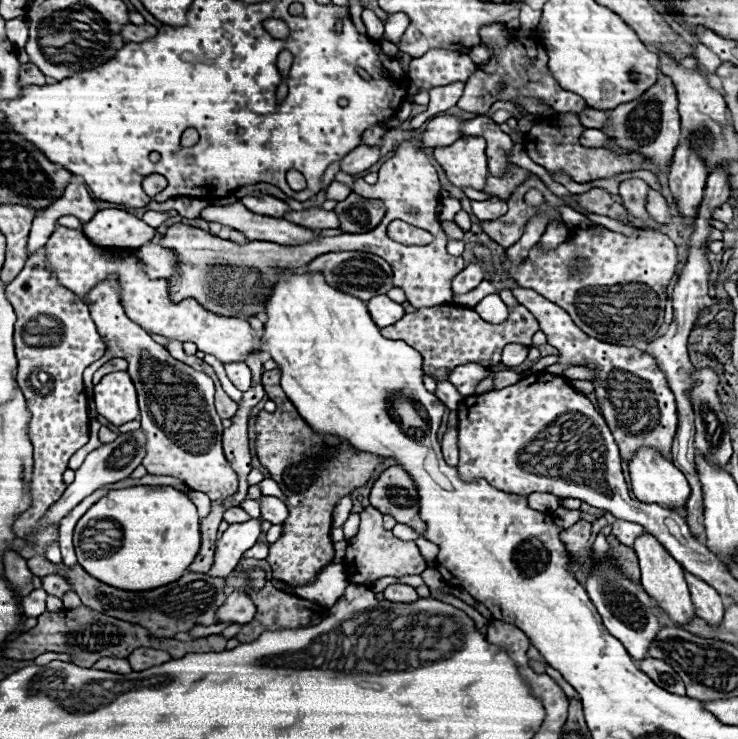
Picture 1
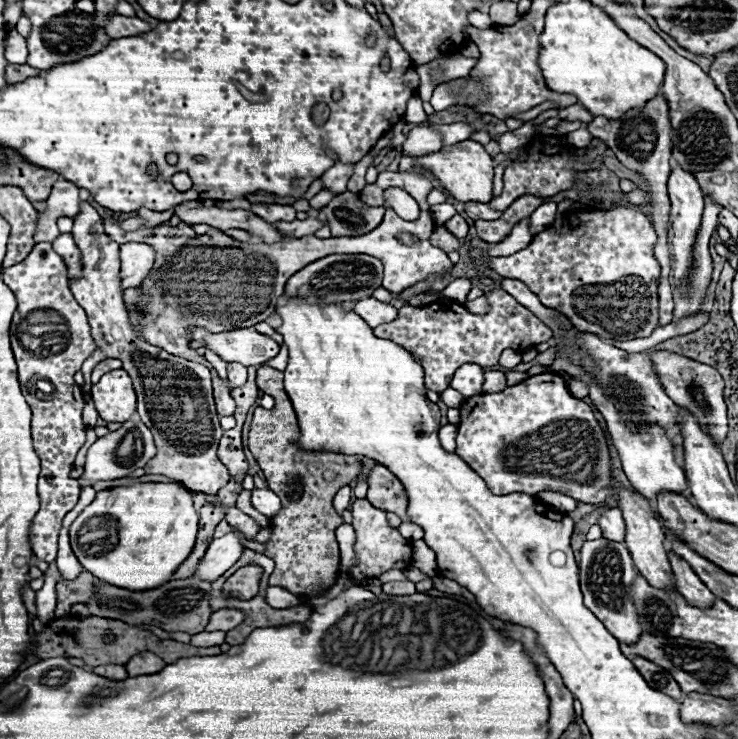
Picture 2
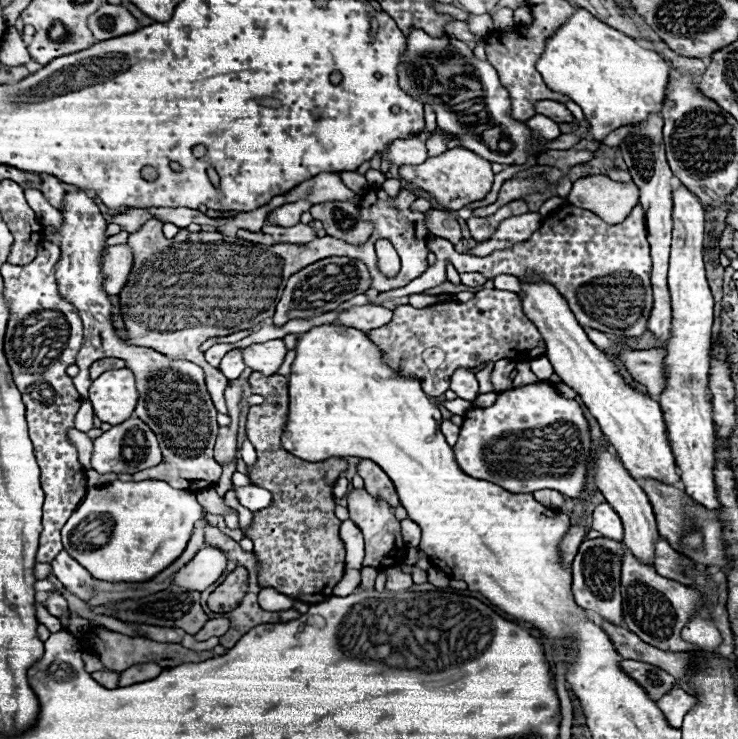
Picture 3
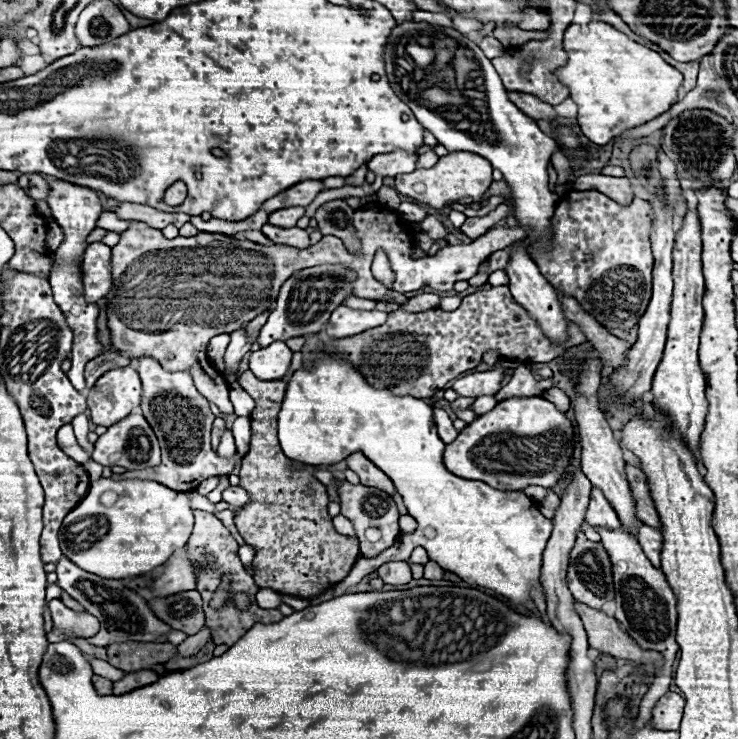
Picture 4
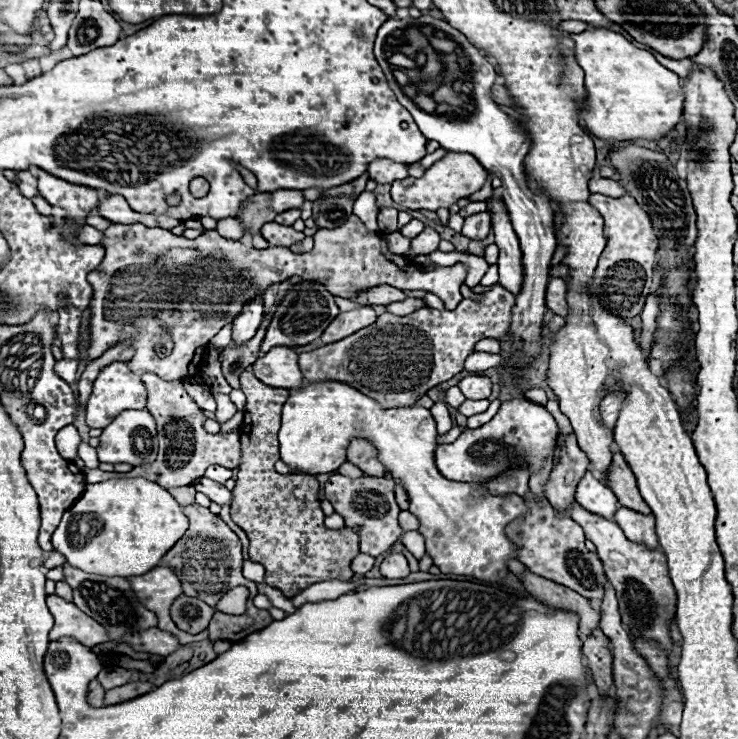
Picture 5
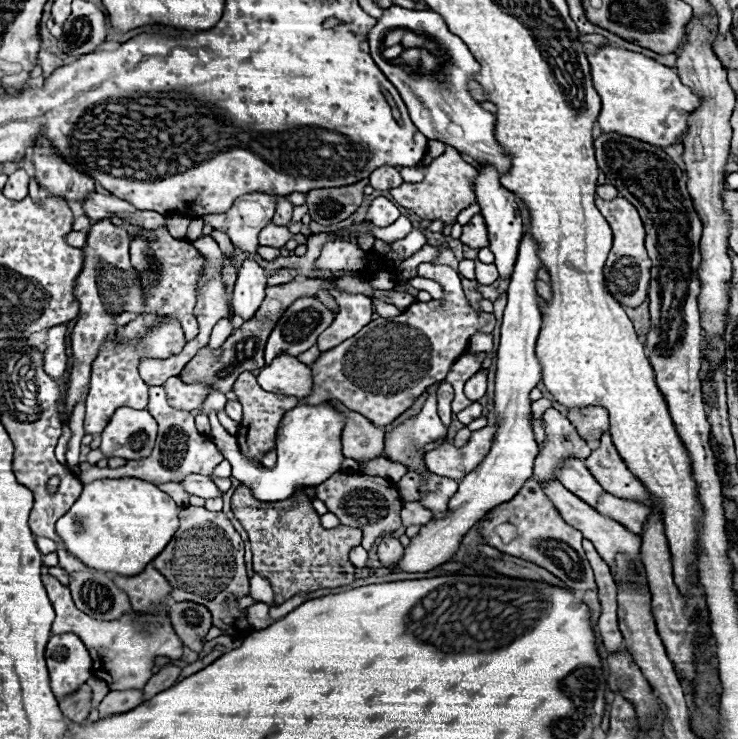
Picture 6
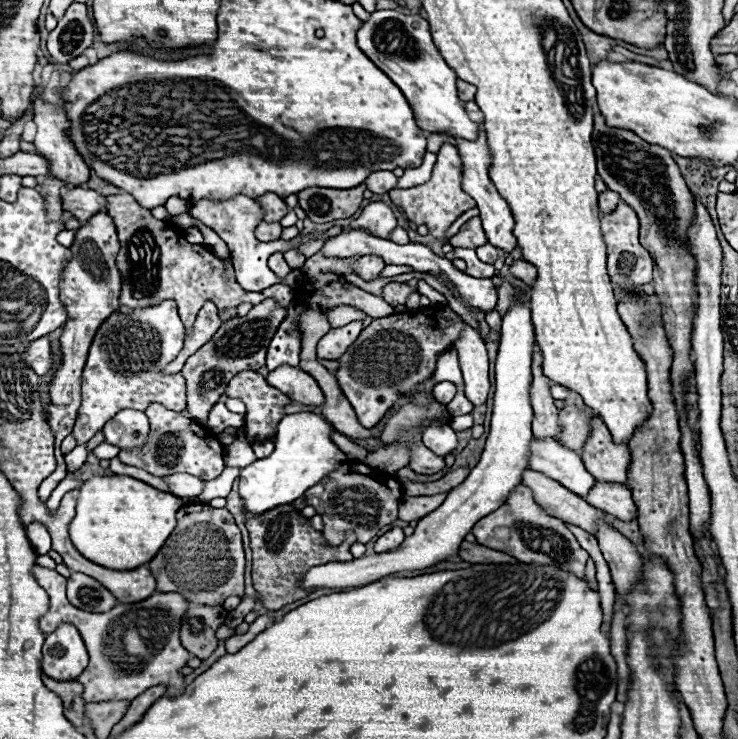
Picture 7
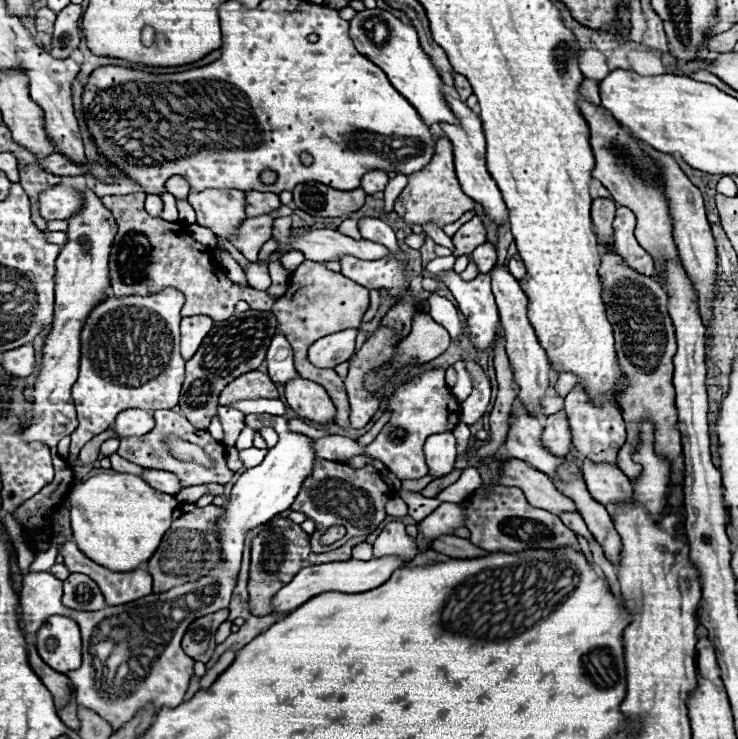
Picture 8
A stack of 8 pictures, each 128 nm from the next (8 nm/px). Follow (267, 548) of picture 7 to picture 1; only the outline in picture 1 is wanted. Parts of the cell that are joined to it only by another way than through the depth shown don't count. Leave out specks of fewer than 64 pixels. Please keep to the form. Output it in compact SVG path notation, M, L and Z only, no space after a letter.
M278 368L262 374L262 386L278 408L276 412L260 412L256 418L256 454L272 480L280 484L290 510L290 516L282 524L282 536L278 542L270 544L266 562L270 564L274 578L290 586L304 586L314 582L318 572L334 558L334 542L330 538L334 506L342 496L364 486L384 458L360 452L352 444L344 442L344 438L332 434L318 436L282 392Z

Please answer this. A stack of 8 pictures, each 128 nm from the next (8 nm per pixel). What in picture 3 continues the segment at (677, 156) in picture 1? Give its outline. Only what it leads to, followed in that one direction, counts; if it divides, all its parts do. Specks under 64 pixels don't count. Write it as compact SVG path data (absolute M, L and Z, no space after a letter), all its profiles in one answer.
M678 186L672 192L674 200L674 230L672 230L672 254L670 254L670 270L668 270L668 286L672 294L672 338L666 346L668 356L666 356L666 376L668 384L666 390L660 394L660 406L664 412L664 422L666 422L666 432L670 438L670 446L676 456L676 464L680 468L682 482L686 486L686 492L702 506L720 510L718 502L718 488L714 480L714 468L716 468L716 448L718 440L714 434L714 422L712 422L712 404L710 404L710 392L708 392L708 370L710 370L710 348L712 348L712 338L710 338L710 328L712 328L712 292L706 282L706 272L704 272L704 208L698 202L696 194L688 192L686 186Z

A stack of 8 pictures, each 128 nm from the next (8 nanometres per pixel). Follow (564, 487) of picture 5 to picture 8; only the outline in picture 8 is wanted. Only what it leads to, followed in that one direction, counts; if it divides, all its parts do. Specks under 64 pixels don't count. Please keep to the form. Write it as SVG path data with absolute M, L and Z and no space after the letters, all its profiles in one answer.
M494 266L494 270L490 272L492 276L492 290L496 296L496 304L500 310L500 326L504 330L504 340L506 340L506 352L510 358L510 364L514 368L514 382L518 384L518 400L524 404L524 408L534 414L536 418L544 418L542 414L542 396L546 396L550 384L548 384L548 372L550 372L550 362L546 358L544 348L538 344L538 338L534 334L532 324L528 322L528 314L526 314L526 304L528 298L524 294L524 290L520 288L520 282L504 268Z

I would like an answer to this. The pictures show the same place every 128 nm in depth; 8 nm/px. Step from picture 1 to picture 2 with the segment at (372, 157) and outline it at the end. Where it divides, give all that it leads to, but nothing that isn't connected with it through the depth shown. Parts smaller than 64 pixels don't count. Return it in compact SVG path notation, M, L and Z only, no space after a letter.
M338 162L336 166L332 166L330 170L326 170L322 174L324 188L332 190L334 194L342 194L346 190L346 182L352 176L352 172L354 172L354 164L342 164L342 162Z

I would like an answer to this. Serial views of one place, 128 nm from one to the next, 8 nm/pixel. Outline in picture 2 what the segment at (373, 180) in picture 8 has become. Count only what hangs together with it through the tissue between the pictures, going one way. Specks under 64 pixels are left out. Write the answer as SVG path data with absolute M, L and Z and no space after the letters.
M418 126L408 132L408 140L402 144L402 154L406 156L424 156L432 154L432 150L440 150L442 134L430 126Z

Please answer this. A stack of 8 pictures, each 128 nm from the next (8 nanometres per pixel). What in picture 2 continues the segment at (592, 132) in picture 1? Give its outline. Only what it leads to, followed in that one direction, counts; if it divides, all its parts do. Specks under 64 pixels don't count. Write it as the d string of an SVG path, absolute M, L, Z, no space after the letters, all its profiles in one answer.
M580 128L580 130L570 132L566 138L568 138L568 142L570 142L572 146L576 146L576 148L586 148L594 136L592 136L586 128Z

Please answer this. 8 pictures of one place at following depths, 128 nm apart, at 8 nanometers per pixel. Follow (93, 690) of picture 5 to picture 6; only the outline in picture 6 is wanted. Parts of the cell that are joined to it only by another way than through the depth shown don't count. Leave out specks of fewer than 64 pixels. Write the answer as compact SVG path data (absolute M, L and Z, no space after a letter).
M84 684L78 692L70 694L68 698L64 698L60 702L60 710L72 722L82 722L90 714L90 704L92 704L92 688L88 684Z

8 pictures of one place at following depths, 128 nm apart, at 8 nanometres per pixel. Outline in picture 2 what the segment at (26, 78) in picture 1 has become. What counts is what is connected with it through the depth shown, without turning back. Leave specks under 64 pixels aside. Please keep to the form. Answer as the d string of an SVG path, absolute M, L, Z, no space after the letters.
M10 64L6 68L8 84L18 84L18 82L24 82L26 78L34 78L34 76L40 76L40 70L32 68L28 64Z

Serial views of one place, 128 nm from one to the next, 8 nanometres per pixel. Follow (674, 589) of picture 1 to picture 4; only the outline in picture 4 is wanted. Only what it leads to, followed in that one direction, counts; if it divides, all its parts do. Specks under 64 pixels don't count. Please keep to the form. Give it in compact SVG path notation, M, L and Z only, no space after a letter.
M586 354L582 358L582 366L580 366L580 390L574 392L574 420L576 420L576 427L578 429L579 442L582 447L581 452L581 469L588 480L592 482L592 486L600 488L604 492L604 496L608 498L608 502L614 506L614 510L618 512L618 518L622 522L622 526L628 530L628 534L634 534L636 538L636 532L638 532L638 526L642 524L640 518L636 516L636 502L632 498L632 490L628 486L628 480L626 480L626 474L624 474L624 468L626 468L626 462L623 458L623 449L619 445L619 441L616 439L613 431L609 428L609 424L602 416L598 408L598 402L596 402L596 390L600 386L600 372L604 368L602 364L602 358L598 354Z

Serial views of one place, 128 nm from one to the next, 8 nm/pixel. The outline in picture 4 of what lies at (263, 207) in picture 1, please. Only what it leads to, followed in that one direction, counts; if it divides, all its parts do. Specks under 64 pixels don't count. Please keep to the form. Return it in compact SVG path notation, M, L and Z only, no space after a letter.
M296 206L296 208L282 208L270 214L268 222L272 226L280 226L280 228L292 228L300 218L304 216L304 208Z

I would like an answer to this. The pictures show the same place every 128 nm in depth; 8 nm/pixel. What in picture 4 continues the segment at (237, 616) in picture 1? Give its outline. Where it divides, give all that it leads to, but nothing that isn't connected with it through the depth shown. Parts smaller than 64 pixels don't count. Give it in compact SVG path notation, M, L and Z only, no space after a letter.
M202 628L198 634L188 636L188 638L178 646L178 652L180 652L182 656L194 656L210 638L212 638L212 630L210 630L210 628Z

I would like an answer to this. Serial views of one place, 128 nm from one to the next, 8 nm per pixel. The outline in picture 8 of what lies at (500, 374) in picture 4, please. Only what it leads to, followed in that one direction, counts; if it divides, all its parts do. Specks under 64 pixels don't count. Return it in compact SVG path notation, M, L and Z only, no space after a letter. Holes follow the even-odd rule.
M432 294L428 298L428 302L430 302L430 316L448 330L448 334L454 342L460 342L460 338L464 336L466 330L462 326L462 320L460 320L454 304L442 296L436 296L436 294ZM468 354L464 356L464 362L466 362L466 370L472 378L472 394L460 404L460 420L466 422L466 424L474 424L478 422L486 408L488 408L488 402L490 402L490 380L488 376L484 374L482 366L472 360Z

